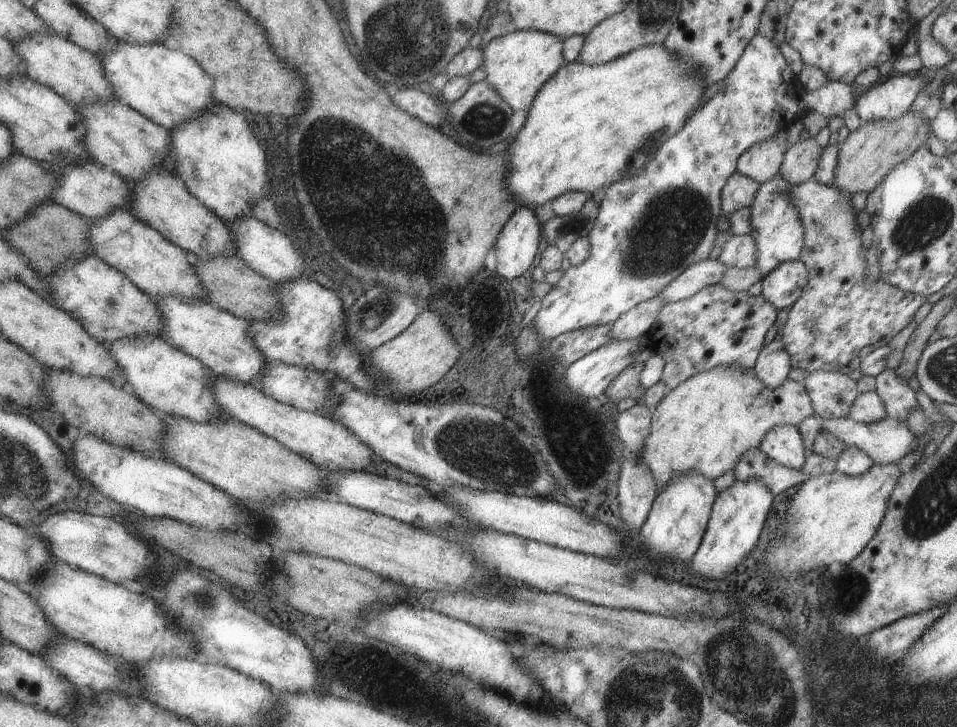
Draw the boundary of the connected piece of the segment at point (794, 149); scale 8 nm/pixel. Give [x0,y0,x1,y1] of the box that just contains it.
[779,138,823,186]

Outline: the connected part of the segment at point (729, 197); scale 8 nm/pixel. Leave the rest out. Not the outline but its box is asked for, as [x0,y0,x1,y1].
[721,172,759,216]

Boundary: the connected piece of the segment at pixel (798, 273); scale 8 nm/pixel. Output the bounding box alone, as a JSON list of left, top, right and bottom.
[761,260,809,310]

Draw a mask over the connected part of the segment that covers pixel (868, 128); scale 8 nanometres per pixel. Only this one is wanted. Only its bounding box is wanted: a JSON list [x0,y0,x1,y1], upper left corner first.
[827,112,931,198]

